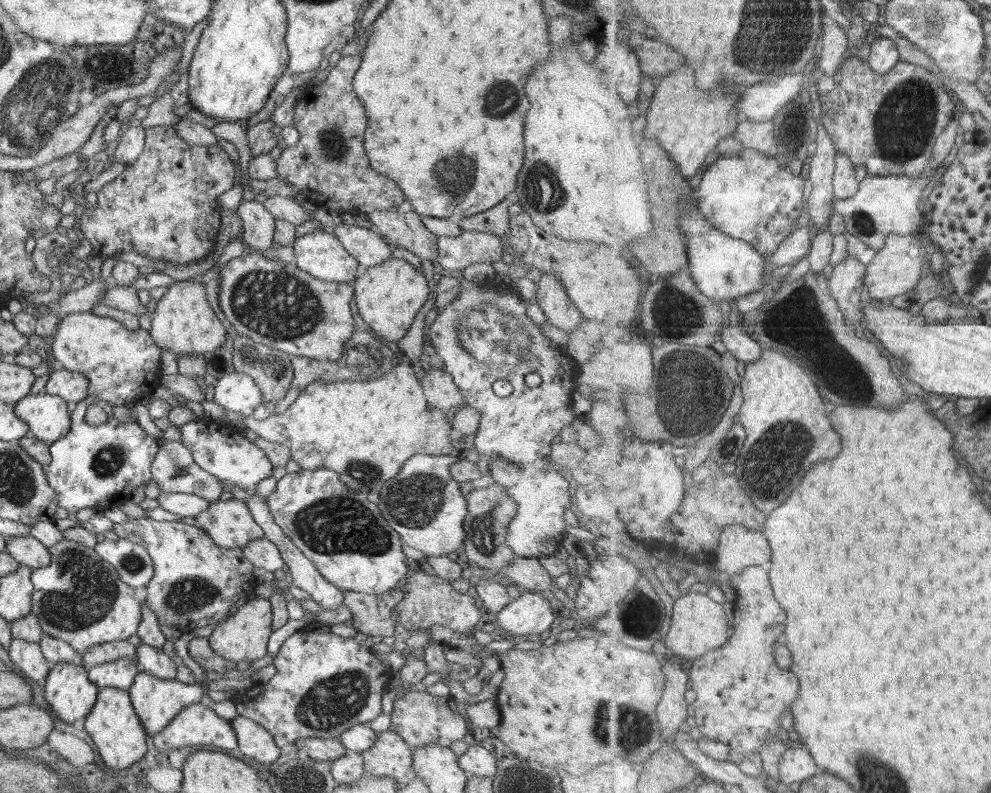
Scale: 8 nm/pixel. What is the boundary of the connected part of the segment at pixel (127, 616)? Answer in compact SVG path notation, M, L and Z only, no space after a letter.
M66 539L47 549L50 552L50 564L34 569L31 575L34 587L31 612L38 617L43 632L52 638L68 642L80 654L96 644L124 641L137 634L142 618L141 603L134 597L134 589L118 577L114 566L103 561L95 548Z

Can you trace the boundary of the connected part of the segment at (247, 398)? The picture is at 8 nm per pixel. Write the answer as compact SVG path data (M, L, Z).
M236 371L224 374L216 381L214 402L227 410L241 412L246 417L252 416L254 410L264 404L261 390L254 379Z

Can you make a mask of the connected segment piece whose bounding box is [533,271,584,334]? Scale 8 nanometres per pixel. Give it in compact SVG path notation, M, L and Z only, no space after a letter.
M548 271L541 276L538 292L533 300L536 299L536 304L547 316L549 326L557 326L569 334L572 329L584 322L584 318L568 298L561 280Z

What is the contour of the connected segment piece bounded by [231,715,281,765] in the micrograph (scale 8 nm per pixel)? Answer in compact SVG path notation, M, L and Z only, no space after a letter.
M238 715L231 720L237 736L237 746L244 756L250 756L262 764L272 764L280 758L280 747L266 728L255 720Z

